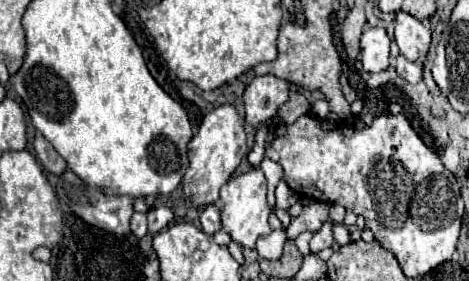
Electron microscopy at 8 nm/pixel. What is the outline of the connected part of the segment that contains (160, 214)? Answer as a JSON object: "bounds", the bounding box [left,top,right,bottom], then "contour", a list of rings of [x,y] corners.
{"bounds":[148,206,174,234],"contour":[[[158,206],[158,208],[152,208],[148,212],[148,232],[156,234],[160,232],[162,228],[170,226],[170,222],[174,220],[174,210],[168,208],[168,206]]]}

